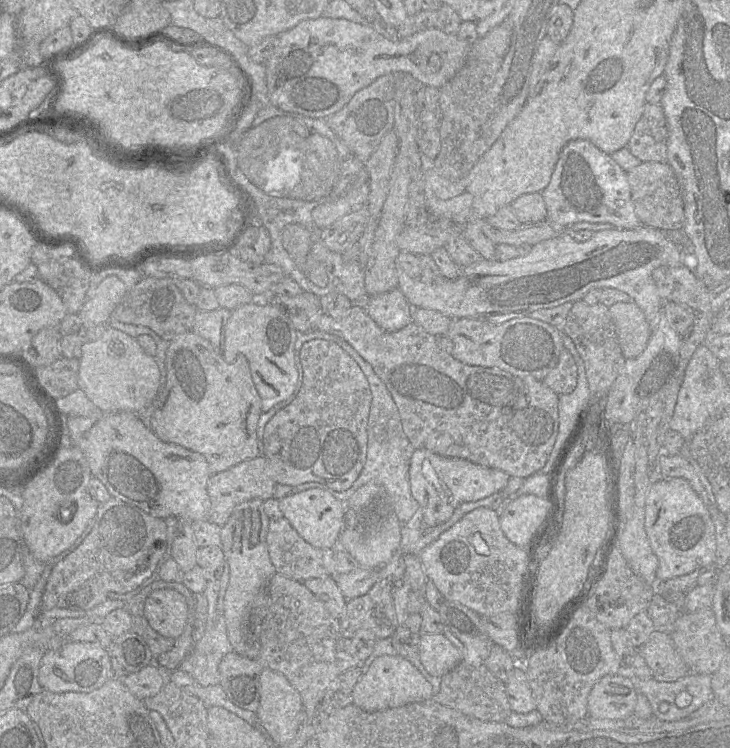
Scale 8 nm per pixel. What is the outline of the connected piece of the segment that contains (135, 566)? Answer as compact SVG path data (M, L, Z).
M115 497L99 504L93 522L93 528L83 542L52 568L39 607L39 621L42 614L54 607L89 611L108 599L109 593L135 593L142 587L142 583L152 576L167 550L166 520L154 517Z

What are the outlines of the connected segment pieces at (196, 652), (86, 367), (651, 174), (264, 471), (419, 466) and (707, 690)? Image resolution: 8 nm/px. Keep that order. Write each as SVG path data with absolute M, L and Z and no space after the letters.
M220 580L207 582L204 594L208 601L208 617L201 640L178 669L189 673L201 686L220 684L219 665L222 658L234 651L229 641L223 615L215 616L220 592Z
M107 326L103 335L95 341L85 341L79 359L78 388L94 403L103 414L117 412L138 413L147 410L158 395L160 370L153 356L148 355L136 338Z
M628 146L613 153L611 157L627 172L631 199L642 225L663 232L683 230L685 224L683 200L679 183L671 167L667 163L641 163L630 153Z
M261 454L253 459L240 462L226 471L210 475L208 481L208 494L211 502L209 520L223 527L237 505L253 498L260 498L264 501L272 498L275 485L268 461Z
M425 448L415 450L409 466L411 493L423 510L423 525L426 528L449 520L463 502L478 501L501 491L509 478L502 470L481 466L463 458L442 456Z
M621 666L616 675L628 678L637 693L647 697L653 716L661 721L674 722L682 719L713 698L712 675L709 674L688 673L674 682L660 682L653 678L649 680L640 679L636 676L632 666Z

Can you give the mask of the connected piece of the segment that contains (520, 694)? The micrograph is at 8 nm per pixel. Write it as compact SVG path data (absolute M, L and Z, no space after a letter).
M517 666L510 671L505 690L512 712L526 714L536 709L536 702L522 666Z

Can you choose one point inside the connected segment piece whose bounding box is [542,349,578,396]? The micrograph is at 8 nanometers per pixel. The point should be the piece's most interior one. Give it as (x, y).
(562, 379)

